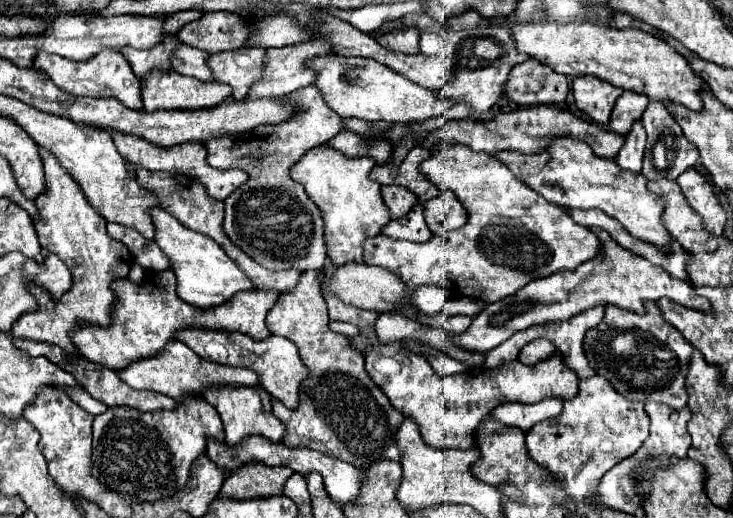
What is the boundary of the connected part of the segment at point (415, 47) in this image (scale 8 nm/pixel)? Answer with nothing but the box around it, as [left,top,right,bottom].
[373,23,419,55]

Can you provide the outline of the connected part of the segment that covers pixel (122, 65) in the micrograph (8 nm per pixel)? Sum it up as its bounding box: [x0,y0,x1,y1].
[33,49,143,109]

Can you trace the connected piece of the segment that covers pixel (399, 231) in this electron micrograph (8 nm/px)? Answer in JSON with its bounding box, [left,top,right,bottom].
[383,203,433,241]

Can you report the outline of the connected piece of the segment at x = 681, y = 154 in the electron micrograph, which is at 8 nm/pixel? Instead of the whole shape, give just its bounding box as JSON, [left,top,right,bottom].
[641,101,699,181]

